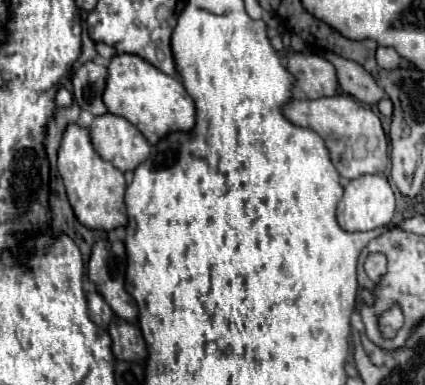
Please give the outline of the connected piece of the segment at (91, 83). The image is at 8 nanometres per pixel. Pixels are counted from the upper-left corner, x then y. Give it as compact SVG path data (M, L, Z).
M83 63L75 73L73 73L73 93L81 109L93 113L93 115L103 115L107 113L107 107L103 103L103 91L107 85L107 65L99 63Z

